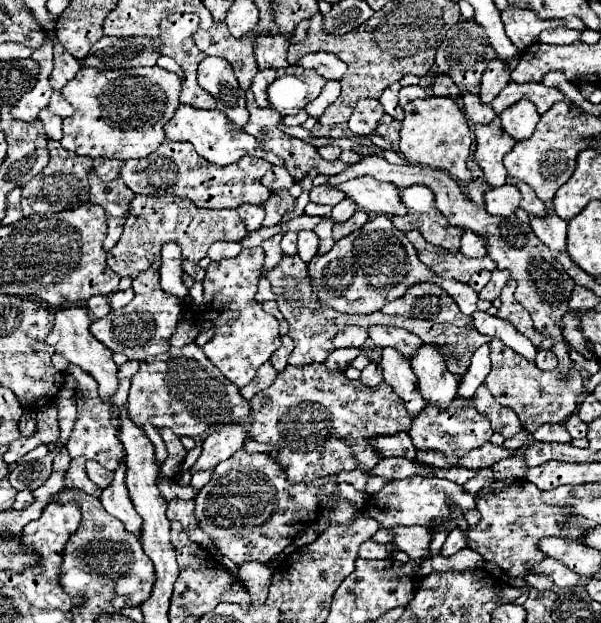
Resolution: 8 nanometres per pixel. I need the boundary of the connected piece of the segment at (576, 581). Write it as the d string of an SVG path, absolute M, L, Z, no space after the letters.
M544 559L542 563L538 563L534 567L534 573L546 573L552 577L554 585L556 587L562 587L562 589L572 589L572 587L578 587L582 585L582 577L576 575L572 569L564 567L564 563L556 561L556 559Z

